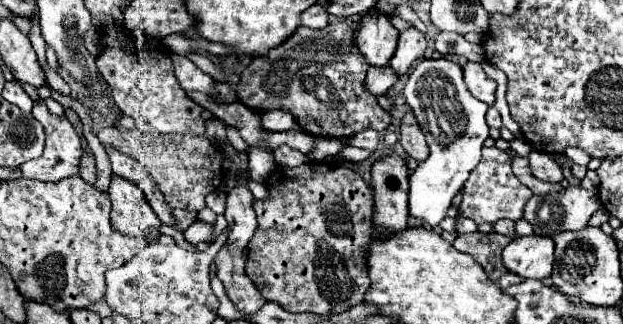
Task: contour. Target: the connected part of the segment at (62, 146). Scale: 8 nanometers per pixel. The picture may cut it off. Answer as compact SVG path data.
M41 99L35 101L31 115L45 127L47 143L45 143L45 151L39 159L31 159L19 167L21 177L23 179L39 179L39 181L61 181L65 177L77 175L77 167L79 167L79 159L81 159L81 139L73 127L73 123L67 119L67 115L55 117Z

